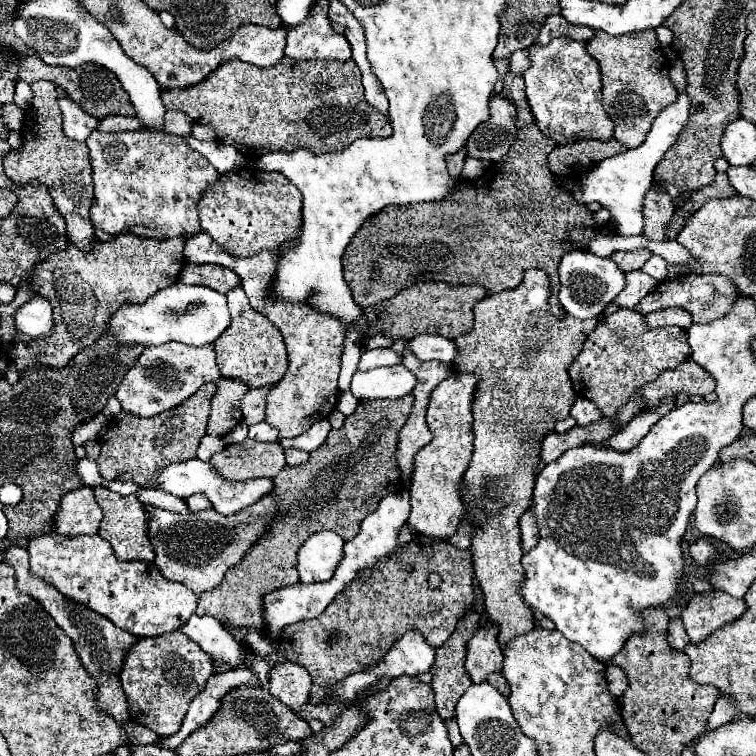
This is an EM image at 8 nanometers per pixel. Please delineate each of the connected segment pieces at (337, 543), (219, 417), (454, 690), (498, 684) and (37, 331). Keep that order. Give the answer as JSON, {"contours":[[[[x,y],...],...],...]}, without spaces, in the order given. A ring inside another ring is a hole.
{"contours":[[[[319,531],[307,539],[299,549],[299,577],[301,583],[329,581],[335,565],[343,555],[345,541],[335,531]]],[[[221,377],[217,381],[217,391],[211,401],[211,415],[207,425],[209,435],[223,437],[225,433],[229,433],[235,425],[243,421],[241,399],[247,393],[247,389],[249,387],[239,379]]],[[[469,607],[467,613],[459,619],[455,631],[451,633],[451,637],[437,649],[435,653],[435,661],[429,669],[429,673],[433,675],[433,681],[431,681],[431,687],[433,687],[433,693],[435,693],[435,705],[437,705],[437,713],[441,715],[443,721],[451,719],[455,715],[455,705],[459,701],[459,697],[465,693],[465,689],[471,685],[471,679],[463,667],[465,663],[465,645],[467,641],[473,637],[475,629],[479,629],[479,621],[481,621],[481,615],[477,613],[475,607]]],[[[491,673],[491,675],[487,677],[487,681],[489,681],[501,695],[509,697],[509,683],[507,683],[507,679],[505,679],[501,673]]],[[[35,295],[15,311],[15,329],[27,337],[47,337],[53,333],[53,307],[49,299]]]]}

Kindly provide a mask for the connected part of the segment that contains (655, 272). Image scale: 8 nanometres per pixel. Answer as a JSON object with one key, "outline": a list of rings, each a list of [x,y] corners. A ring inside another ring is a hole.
{"outline":[[[651,255],[651,257],[645,261],[645,265],[641,267],[641,271],[647,273],[647,275],[651,275],[651,277],[655,277],[657,281],[661,281],[661,279],[667,275],[665,267],[667,267],[667,263],[665,263],[663,257],[655,257],[655,255]]]}

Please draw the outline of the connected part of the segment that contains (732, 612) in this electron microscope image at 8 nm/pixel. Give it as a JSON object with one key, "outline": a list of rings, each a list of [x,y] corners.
{"outline":[[[709,591],[697,593],[689,605],[683,609],[681,619],[687,629],[687,635],[693,645],[707,639],[715,629],[725,623],[733,623],[747,611],[745,599],[731,597],[723,591]]]}

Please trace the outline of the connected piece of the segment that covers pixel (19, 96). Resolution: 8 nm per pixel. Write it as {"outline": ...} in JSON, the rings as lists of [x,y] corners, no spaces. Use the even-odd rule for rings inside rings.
{"outline":[[[18,79],[14,95],[14,102],[17,107],[21,107],[23,111],[25,111],[25,109],[29,109],[29,107],[31,107],[33,97],[34,95],[30,85],[25,83],[22,79]]]}

